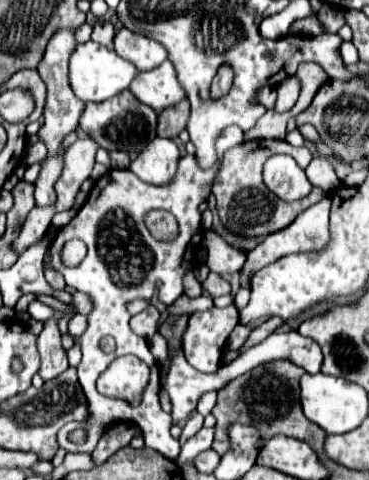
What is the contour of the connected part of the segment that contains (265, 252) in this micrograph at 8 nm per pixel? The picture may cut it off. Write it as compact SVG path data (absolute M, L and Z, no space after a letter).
M316 203L312 207L308 207L304 213L300 213L286 229L282 231L276 231L272 235L268 235L256 249L252 249L248 255L246 255L246 263L244 263L244 269L240 271L240 287L250 287L250 279L252 275L270 265L272 261L278 261L280 257L284 255L292 255L292 253L304 253L304 251L316 251L316 249L322 249L326 243L328 243L328 203Z

